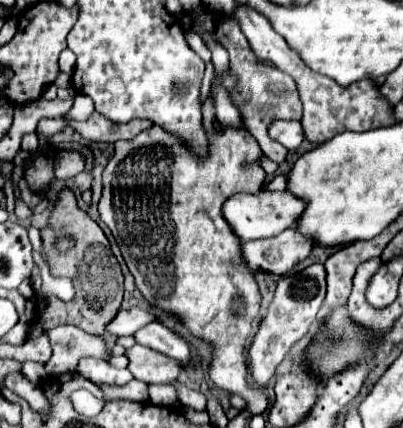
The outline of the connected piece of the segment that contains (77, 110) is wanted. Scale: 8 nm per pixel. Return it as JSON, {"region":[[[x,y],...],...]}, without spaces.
{"region":[[[78,94],[78,96],[74,98],[74,106],[72,106],[72,108],[68,110],[68,114],[64,114],[62,118],[64,118],[64,120],[80,120],[80,122],[84,122],[84,120],[88,120],[92,114],[94,114],[94,102],[90,102],[90,98]]]}

